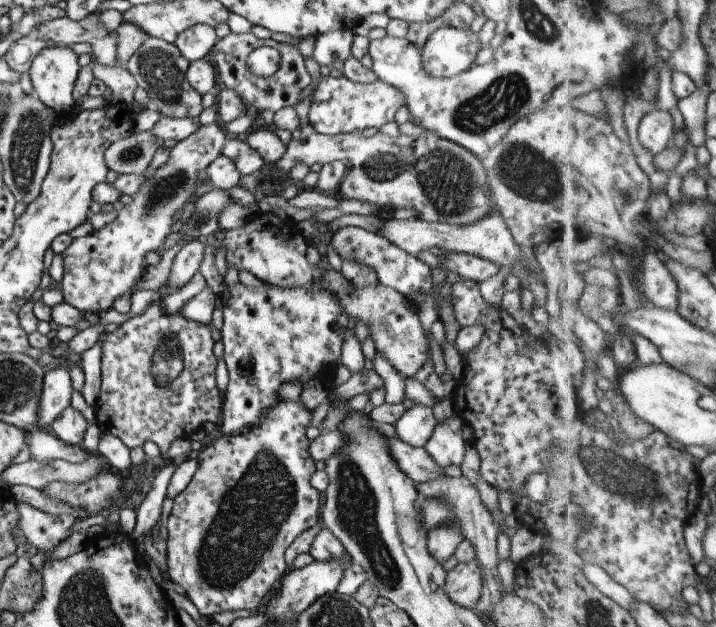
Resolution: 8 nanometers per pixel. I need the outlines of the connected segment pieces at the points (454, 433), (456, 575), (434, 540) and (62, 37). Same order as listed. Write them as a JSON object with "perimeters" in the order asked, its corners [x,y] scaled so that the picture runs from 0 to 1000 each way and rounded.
{"perimeters":[[[[627,659],[624,667],[609,678],[592,715],[603,727],[603,734],[612,737],[612,743],[645,742],[651,705],[645,679],[649,673],[649,665]]],[[[659,890],[656,896],[642,896],[624,912],[620,941],[631,960],[637,960],[645,970],[662,973],[670,954],[673,930],[673,903],[665,896],[665,890]]],[[[628,829],[626,836],[615,836],[601,844],[596,861],[598,880],[603,880],[603,890],[609,890],[615,900],[619,900],[648,861],[642,829]]],[[[133,18],[110,33],[96,27],[61,33],[50,41],[47,53],[56,64],[64,69],[101,73],[108,69],[124,69],[134,99],[149,107],[165,107],[165,57],[162,51],[148,40],[140,38],[140,18]]]]}

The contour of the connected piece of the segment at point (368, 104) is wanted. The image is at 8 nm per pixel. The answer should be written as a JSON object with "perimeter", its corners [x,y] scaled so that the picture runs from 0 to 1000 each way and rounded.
{"perimeter":[[[450,123],[444,140],[436,150],[436,169],[430,177],[430,193],[447,214],[503,212],[511,204],[532,204],[550,193],[557,172],[567,166],[564,150],[550,137],[528,126],[520,134],[496,132],[483,123]]]}

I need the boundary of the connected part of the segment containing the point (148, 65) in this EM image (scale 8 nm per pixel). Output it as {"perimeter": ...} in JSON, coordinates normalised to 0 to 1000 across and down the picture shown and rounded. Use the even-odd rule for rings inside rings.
{"perimeter":[[[207,59],[173,107],[187,121],[194,137],[207,147],[209,166],[205,172],[221,175],[229,187],[274,188],[284,175],[282,152],[263,131],[261,112],[265,100],[251,86],[243,69]]]}

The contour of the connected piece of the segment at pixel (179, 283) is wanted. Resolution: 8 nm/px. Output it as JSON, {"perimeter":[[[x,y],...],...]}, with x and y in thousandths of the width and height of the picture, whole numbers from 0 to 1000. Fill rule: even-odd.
{"perimeter":[[[274,381],[258,386],[242,415],[233,447],[237,459],[250,464],[265,450],[265,445],[274,434],[278,434],[279,424],[282,424],[284,402],[288,394],[286,383]]]}

